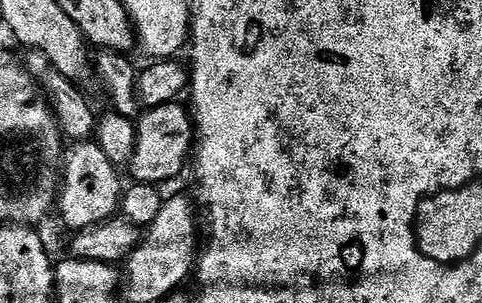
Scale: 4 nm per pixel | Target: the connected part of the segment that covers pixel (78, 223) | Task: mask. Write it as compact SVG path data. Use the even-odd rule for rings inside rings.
M93 140L80 141L71 144L64 153L64 168L60 173L60 192L56 198L57 212L62 212L62 221L70 228L70 231L87 229L93 225L100 225L104 221L109 221L119 212L122 203L124 184L118 178L119 166L113 165L100 151L100 147Z

